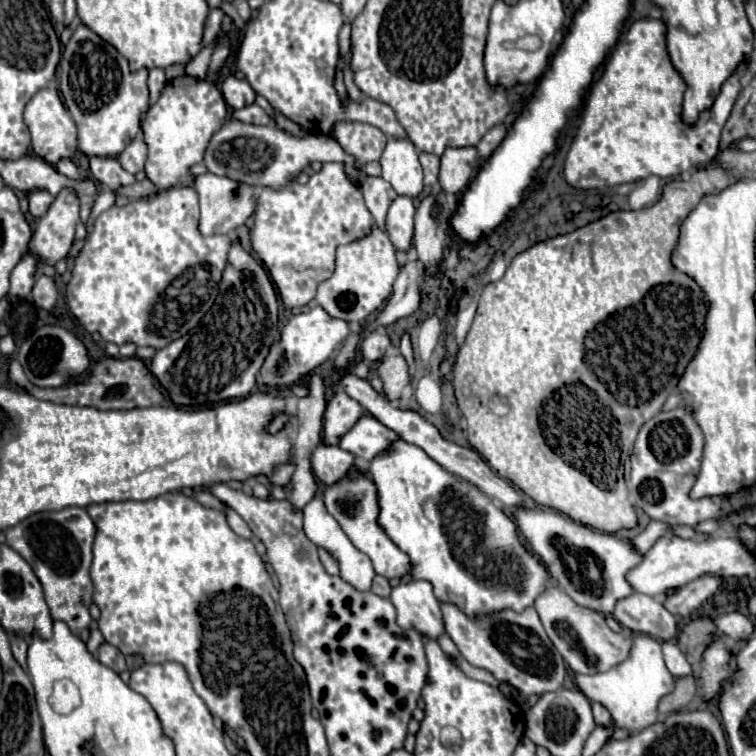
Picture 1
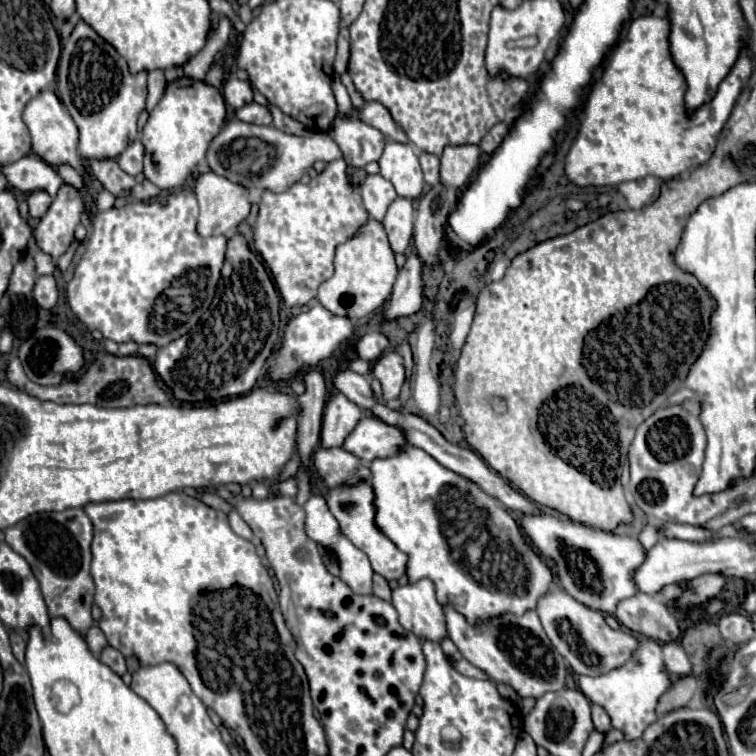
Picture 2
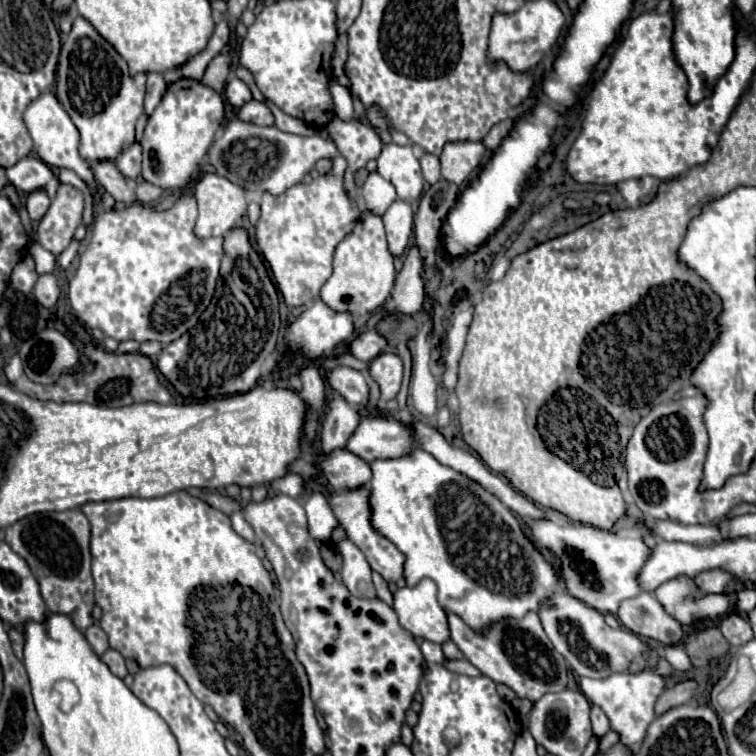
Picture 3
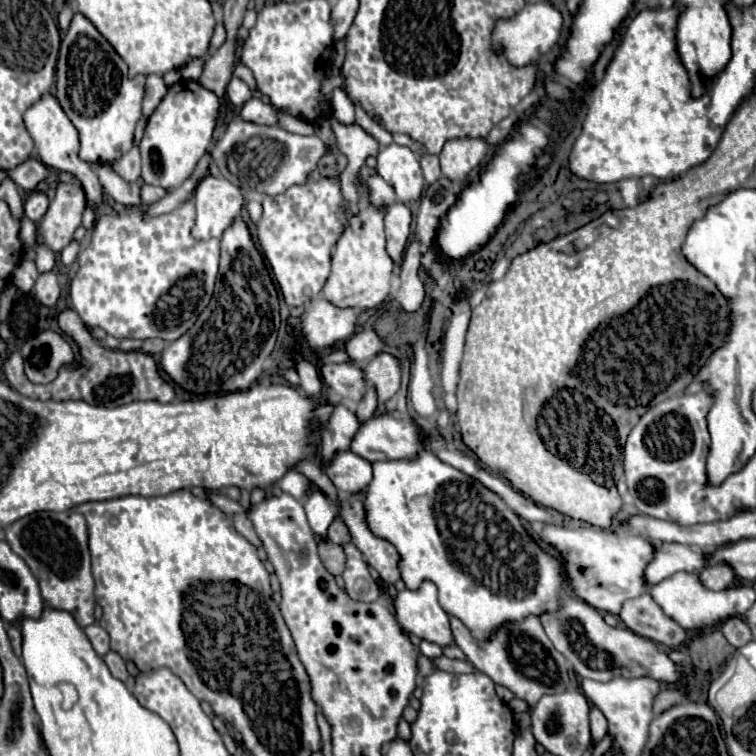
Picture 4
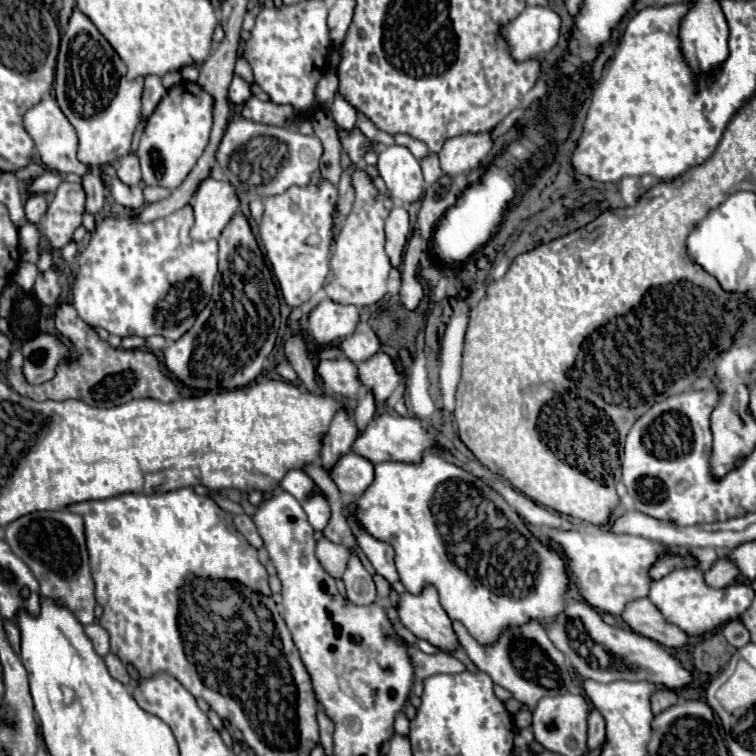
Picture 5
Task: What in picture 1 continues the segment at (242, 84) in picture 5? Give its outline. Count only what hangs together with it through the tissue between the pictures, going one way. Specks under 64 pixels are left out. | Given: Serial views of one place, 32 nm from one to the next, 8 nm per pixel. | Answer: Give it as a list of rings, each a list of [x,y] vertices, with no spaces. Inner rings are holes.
[[[228,76],[222,84],[220,84],[222,96],[226,100],[228,106],[232,108],[244,108],[248,104],[254,102],[254,90],[246,80],[238,80],[236,76]]]

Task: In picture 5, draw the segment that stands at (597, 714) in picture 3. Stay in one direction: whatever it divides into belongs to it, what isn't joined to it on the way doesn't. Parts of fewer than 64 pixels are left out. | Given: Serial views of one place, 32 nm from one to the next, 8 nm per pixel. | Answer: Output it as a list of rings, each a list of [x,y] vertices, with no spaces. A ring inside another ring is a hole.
[[[598,710],[590,712],[588,718],[588,752],[596,750],[602,742],[604,742],[606,734],[604,734],[604,718]]]

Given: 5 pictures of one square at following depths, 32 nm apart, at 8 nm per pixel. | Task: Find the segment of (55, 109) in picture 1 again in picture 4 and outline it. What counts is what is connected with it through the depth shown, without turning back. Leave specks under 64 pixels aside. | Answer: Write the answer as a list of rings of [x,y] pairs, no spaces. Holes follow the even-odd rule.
[[[44,94],[34,106],[30,106],[24,114],[24,124],[26,124],[26,130],[28,134],[32,136],[34,140],[34,146],[38,150],[38,156],[40,160],[48,166],[48,168],[54,168],[54,170],[60,170],[60,172],[70,172],[74,174],[82,186],[86,188],[86,194],[88,194],[88,206],[92,210],[96,210],[102,202],[104,202],[104,188],[100,184],[100,180],[96,180],[96,174],[92,172],[90,164],[82,162],[78,158],[78,132],[76,128],[72,126],[72,122],[68,120],[68,116],[62,112],[58,100],[52,96],[52,94]]]

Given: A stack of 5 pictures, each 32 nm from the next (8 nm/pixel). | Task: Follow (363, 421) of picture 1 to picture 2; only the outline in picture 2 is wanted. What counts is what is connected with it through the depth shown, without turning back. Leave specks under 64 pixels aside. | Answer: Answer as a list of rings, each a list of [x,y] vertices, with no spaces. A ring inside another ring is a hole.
[[[368,414],[360,418],[358,426],[346,438],[342,448],[356,454],[360,460],[372,462],[376,458],[394,456],[404,444],[408,442],[400,428],[384,424],[384,420]]]

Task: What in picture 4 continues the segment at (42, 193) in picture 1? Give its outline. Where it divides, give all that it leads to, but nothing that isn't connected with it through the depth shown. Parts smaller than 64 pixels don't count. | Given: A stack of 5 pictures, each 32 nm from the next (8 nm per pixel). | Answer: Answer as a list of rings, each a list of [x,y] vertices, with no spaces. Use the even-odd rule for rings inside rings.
[[[30,192],[28,200],[26,200],[26,204],[24,204],[26,216],[28,216],[34,224],[38,224],[40,218],[46,214],[46,210],[48,210],[48,198],[46,198],[46,194],[44,194],[44,192]]]

